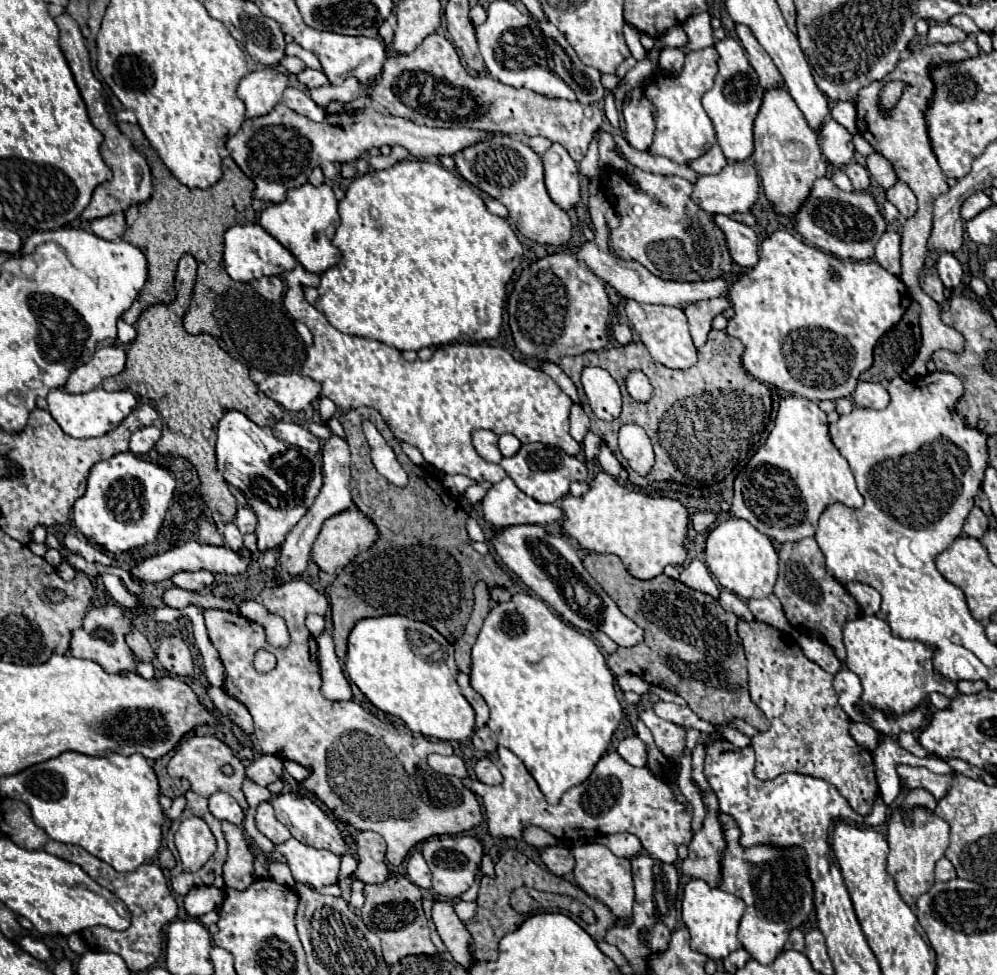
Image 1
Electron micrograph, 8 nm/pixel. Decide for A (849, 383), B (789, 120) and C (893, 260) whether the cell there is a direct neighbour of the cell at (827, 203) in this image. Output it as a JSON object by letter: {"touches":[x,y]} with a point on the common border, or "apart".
{"A":{"touches":[833,254]},"B":{"touches":[803,200]},"C":{"touches":[877,242]}}

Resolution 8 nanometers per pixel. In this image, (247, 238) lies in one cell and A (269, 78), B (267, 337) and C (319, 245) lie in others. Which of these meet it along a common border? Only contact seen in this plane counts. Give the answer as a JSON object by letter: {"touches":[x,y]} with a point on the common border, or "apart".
{"A":"apart","B":{"touches":[223,250]},"C":{"touches":[277,240]}}

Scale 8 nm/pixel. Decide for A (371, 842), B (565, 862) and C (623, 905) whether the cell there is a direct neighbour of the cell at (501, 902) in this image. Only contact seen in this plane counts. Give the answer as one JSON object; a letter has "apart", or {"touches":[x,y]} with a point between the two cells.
{"A":"apart","B":{"touches":[554,873]},"C":{"touches":[597,901]}}

